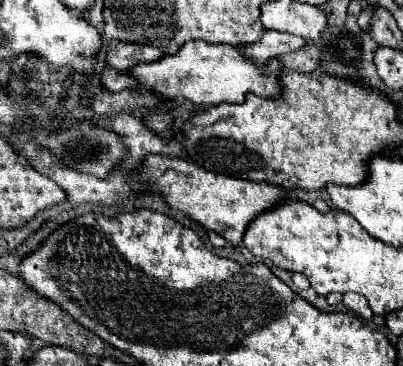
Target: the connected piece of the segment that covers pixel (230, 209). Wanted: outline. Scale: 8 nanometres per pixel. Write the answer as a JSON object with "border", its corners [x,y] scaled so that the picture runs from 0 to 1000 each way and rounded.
{"border":[[[365,426],[360,475],[370,514],[380,525],[395,525],[429,568],[444,568],[449,579],[469,585],[484,607],[494,607],[514,628],[548,639],[578,672],[598,661],[618,607],[628,607],[643,585],[682,568],[692,552],[722,541],[722,519],[702,508],[573,486],[543,470],[509,464],[464,437],[409,432],[409,426]]]}

